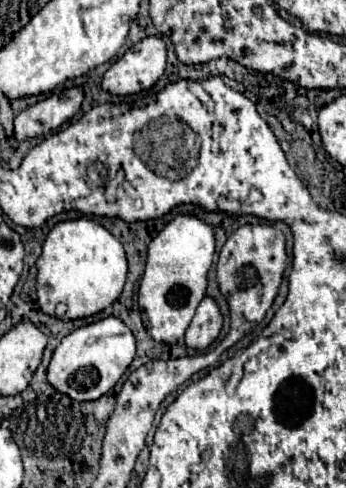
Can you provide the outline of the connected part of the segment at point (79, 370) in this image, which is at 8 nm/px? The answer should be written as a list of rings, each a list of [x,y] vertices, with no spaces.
[[[106,317],[66,335],[54,349],[46,369],[48,383],[74,401],[94,401],[106,395],[136,355],[136,339],[120,319]]]

